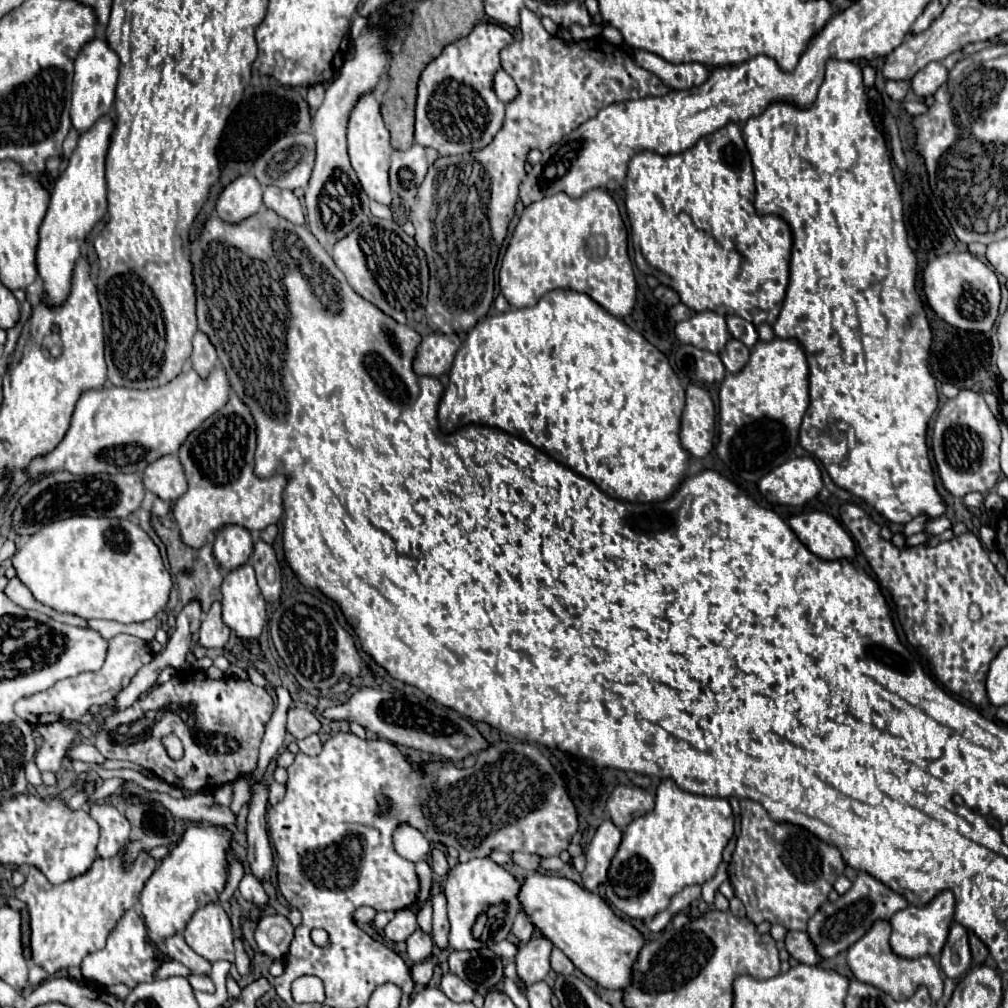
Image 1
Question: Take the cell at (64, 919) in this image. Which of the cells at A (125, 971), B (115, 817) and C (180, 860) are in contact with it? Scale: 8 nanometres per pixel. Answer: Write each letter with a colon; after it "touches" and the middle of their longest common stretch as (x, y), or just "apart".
A: touches (107, 937)
B: touches (109, 857)
C: touches (146, 883)

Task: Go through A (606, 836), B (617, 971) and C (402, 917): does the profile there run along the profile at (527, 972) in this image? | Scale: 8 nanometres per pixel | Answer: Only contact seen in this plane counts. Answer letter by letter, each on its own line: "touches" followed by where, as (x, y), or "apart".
A: apart
B: touches (549, 939)
C: apart

